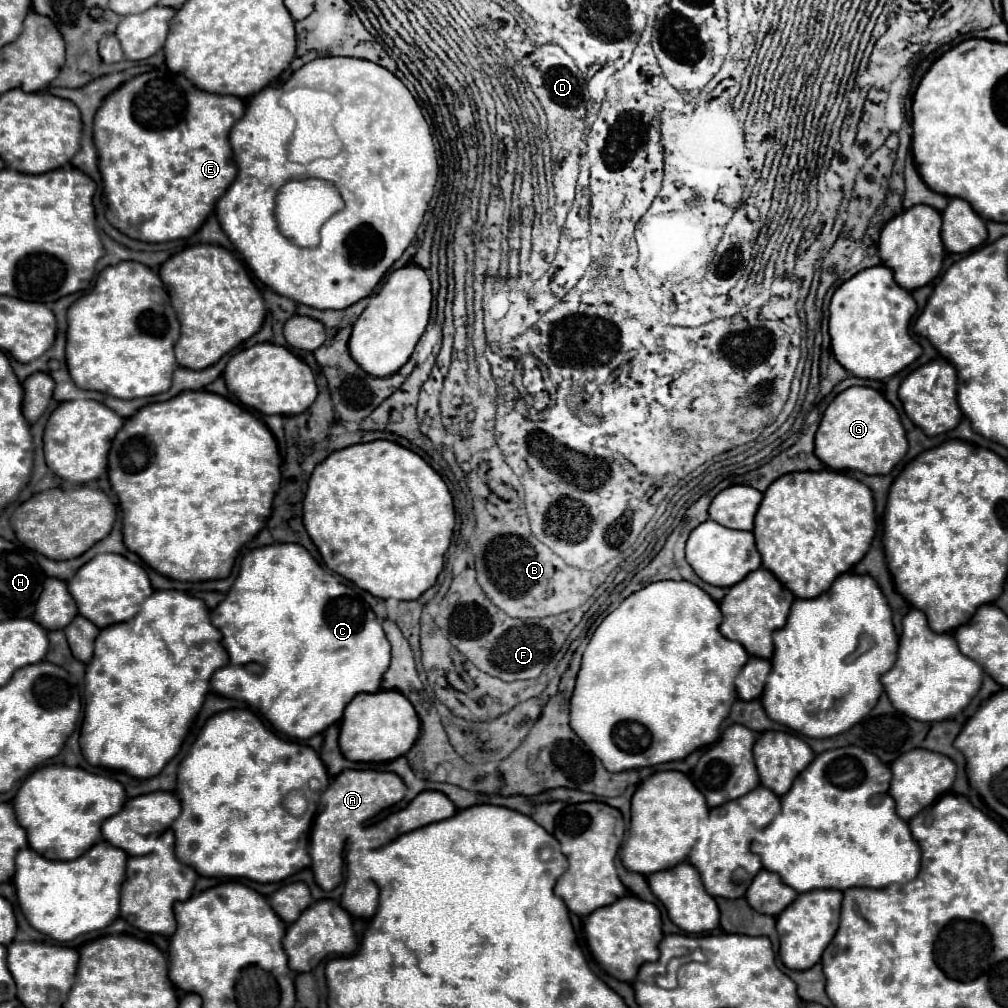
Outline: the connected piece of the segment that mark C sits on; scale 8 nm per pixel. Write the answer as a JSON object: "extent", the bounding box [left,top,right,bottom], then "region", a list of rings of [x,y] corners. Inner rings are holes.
{"extent":[212,545,390,739],"region":[[[266,545],[266,547],[258,547],[254,551],[250,551],[248,555],[244,555],[242,565],[240,565],[240,575],[236,577],[232,589],[228,591],[226,599],[212,611],[212,625],[222,633],[222,645],[226,647],[228,655],[230,655],[230,663],[222,669],[218,669],[212,675],[212,689],[222,695],[222,697],[230,697],[230,699],[238,699],[238,701],[246,701],[248,705],[252,705],[254,709],[258,709],[264,719],[268,723],[274,725],[274,729],[286,737],[292,739],[310,739],[318,733],[322,733],[326,727],[338,723],[344,715],[344,707],[358,695],[358,693],[378,693],[380,691],[380,683],[384,673],[390,667],[390,643],[382,631],[380,621],[376,619],[374,611],[370,609],[370,605],[358,597],[354,593],[354,589],[350,589],[348,585],[344,585],[340,581],[338,575],[330,573],[328,569],[324,569],[302,545]],[[246,663],[258,663],[262,665],[262,673],[252,673],[248,671],[244,665]]]}

